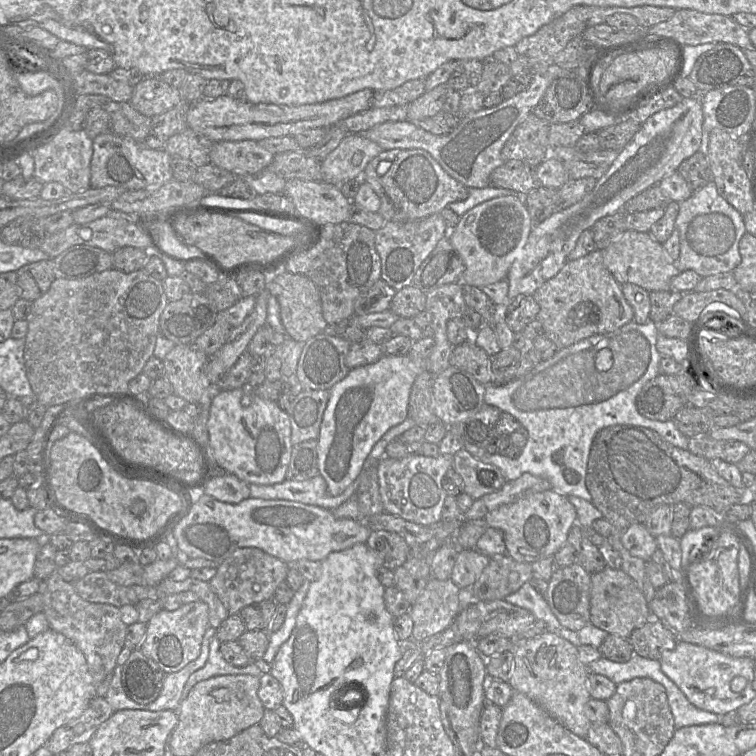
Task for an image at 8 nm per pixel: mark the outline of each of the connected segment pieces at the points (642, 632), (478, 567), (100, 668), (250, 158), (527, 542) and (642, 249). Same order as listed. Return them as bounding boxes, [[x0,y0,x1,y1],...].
[[629,619,677,660],[450,549,489,590],[41,570,127,685],[209,140,274,176],[485,489,577,563],[602,230,680,293]]

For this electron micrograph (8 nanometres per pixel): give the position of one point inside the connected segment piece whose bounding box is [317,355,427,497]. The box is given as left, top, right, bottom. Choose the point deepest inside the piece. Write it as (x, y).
(372, 399)

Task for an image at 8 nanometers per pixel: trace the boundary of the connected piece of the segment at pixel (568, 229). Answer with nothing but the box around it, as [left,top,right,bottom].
[506,96,703,300]

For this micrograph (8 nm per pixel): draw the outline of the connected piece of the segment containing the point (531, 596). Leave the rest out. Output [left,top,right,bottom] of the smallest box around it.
[505,581,583,647]

